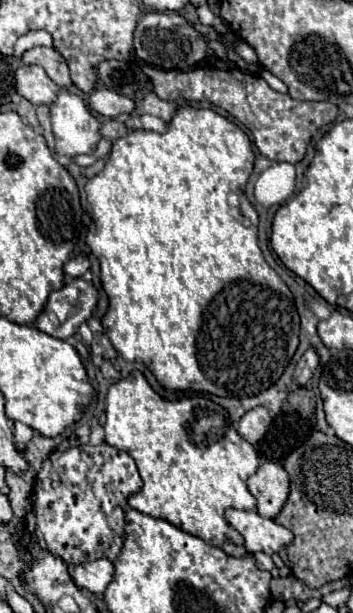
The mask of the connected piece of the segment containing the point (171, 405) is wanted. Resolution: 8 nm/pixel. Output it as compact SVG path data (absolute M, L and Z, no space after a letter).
M133 371L129 377L109 387L105 413L107 413L107 421L103 425L105 441L121 451L127 451L135 459L139 475L143 479L143 487L127 499L129 507L157 519L167 519L175 527L215 547L221 547L225 539L231 539L237 545L243 543L241 535L227 525L223 511L227 507L233 509L255 507L255 497L249 493L245 481L249 479L249 475L257 471L259 459L253 445L249 445L237 433L229 413L219 403L213 403L209 397L201 393L193 393L177 401L163 399L159 393L153 391L153 387L147 383L141 371Z

